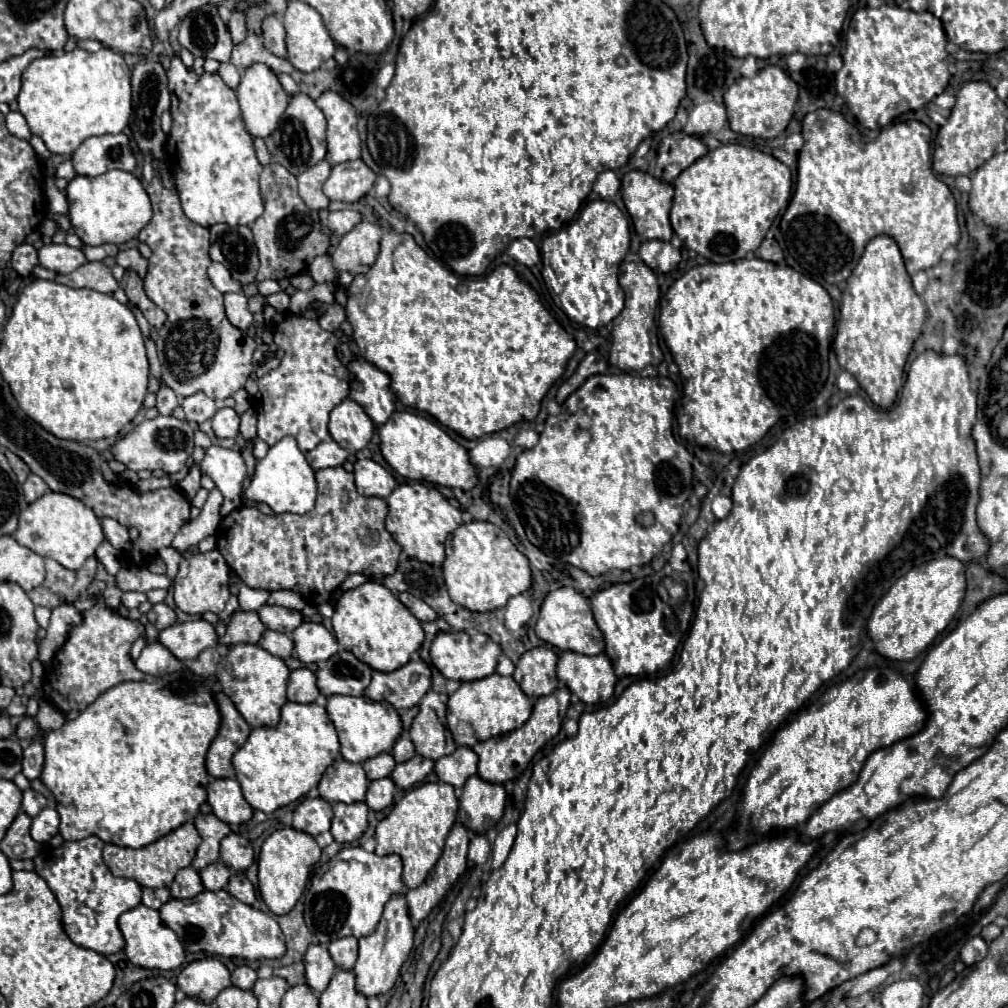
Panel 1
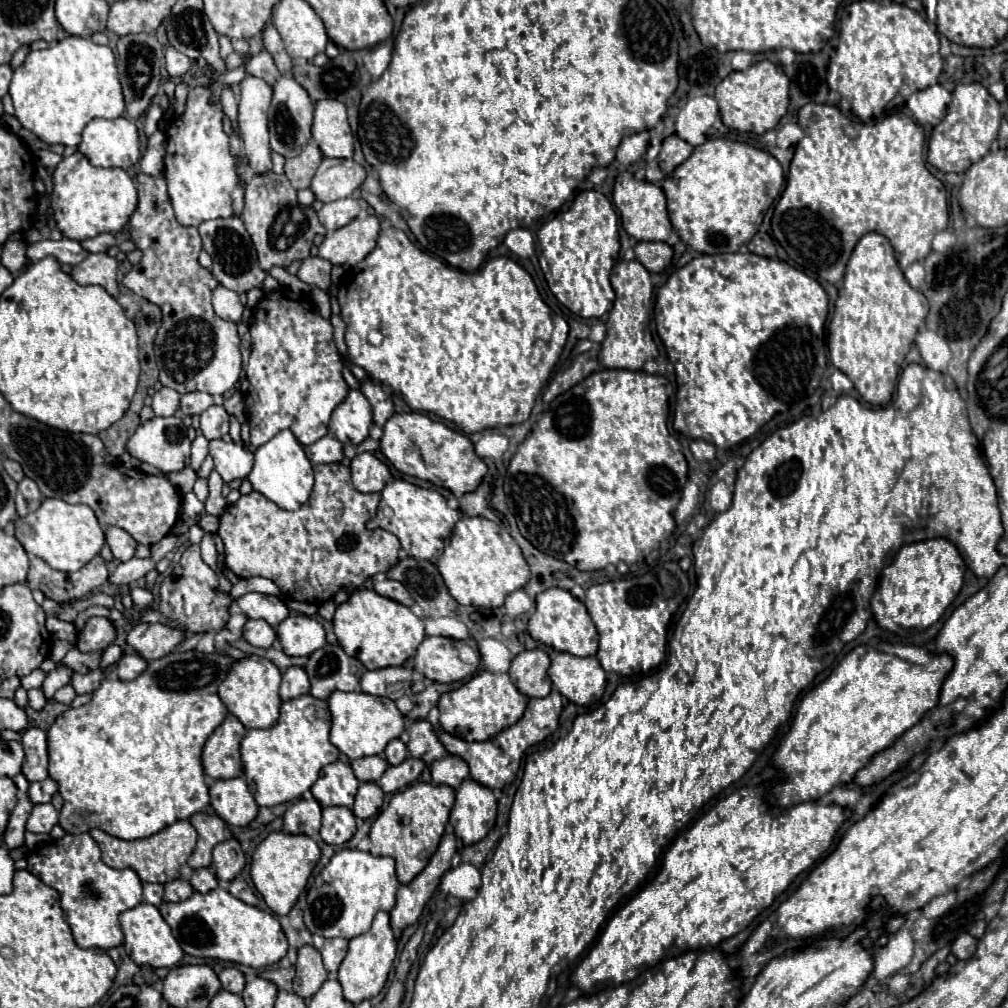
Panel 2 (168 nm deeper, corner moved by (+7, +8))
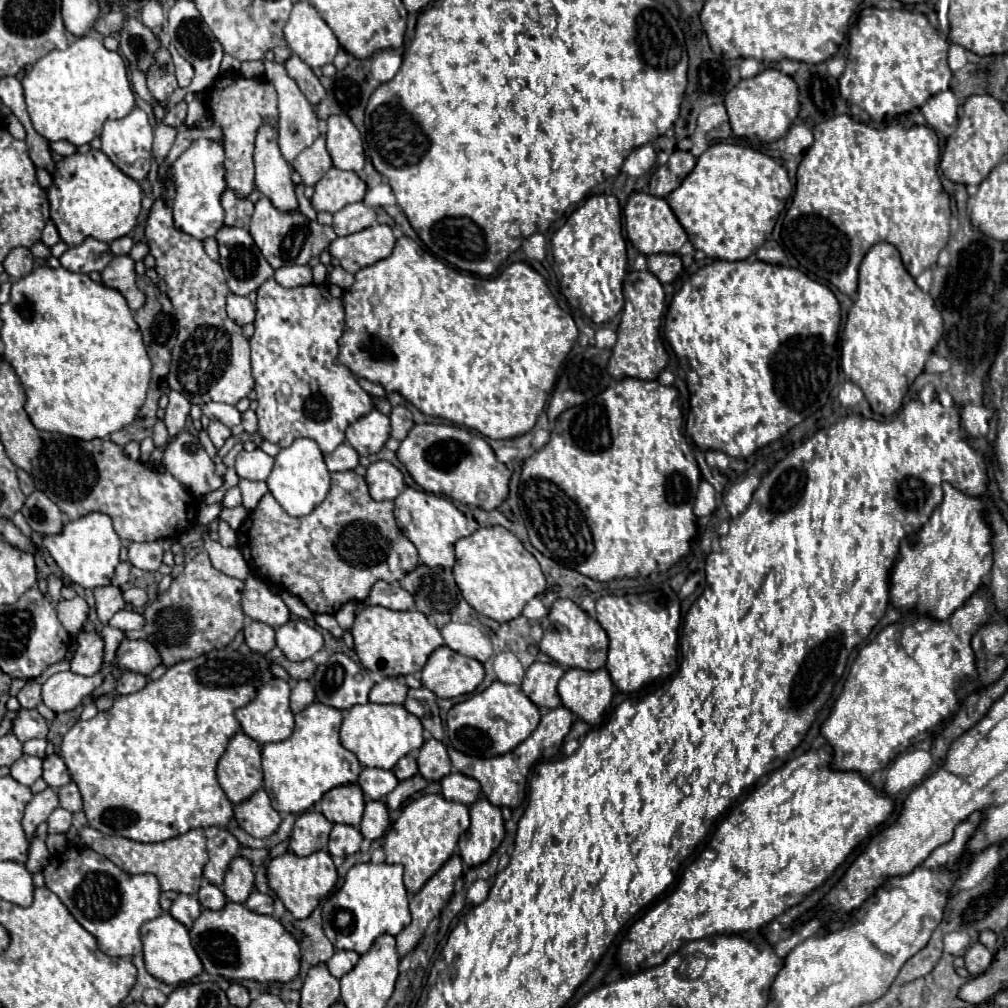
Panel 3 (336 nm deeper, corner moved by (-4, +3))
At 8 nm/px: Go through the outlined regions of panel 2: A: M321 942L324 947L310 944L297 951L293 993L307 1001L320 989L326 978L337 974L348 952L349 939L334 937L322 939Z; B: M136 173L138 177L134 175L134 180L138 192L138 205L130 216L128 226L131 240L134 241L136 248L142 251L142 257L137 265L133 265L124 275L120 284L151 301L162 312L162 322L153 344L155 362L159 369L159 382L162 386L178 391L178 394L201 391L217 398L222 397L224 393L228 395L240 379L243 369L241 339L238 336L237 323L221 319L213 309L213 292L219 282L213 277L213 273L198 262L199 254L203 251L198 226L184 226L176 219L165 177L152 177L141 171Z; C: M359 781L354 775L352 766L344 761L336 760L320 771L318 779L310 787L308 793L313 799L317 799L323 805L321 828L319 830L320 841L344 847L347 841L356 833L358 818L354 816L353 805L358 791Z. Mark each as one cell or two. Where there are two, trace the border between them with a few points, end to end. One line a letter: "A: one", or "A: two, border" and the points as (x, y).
A: two, border (319, 947), (318, 950), (322, 957), (323, 967), (331, 975)
B: one
C: two, border (323, 806), (343, 805), (352, 809)

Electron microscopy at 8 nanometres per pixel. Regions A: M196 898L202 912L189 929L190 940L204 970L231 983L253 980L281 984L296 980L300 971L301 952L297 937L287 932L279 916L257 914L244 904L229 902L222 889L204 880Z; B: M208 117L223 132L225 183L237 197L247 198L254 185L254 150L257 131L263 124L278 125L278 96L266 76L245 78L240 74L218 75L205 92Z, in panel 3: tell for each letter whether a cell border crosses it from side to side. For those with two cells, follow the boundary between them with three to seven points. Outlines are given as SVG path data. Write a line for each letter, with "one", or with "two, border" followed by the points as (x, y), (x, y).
A: two, border (227, 900), (226, 904), (220, 909), (202, 909)
B: one

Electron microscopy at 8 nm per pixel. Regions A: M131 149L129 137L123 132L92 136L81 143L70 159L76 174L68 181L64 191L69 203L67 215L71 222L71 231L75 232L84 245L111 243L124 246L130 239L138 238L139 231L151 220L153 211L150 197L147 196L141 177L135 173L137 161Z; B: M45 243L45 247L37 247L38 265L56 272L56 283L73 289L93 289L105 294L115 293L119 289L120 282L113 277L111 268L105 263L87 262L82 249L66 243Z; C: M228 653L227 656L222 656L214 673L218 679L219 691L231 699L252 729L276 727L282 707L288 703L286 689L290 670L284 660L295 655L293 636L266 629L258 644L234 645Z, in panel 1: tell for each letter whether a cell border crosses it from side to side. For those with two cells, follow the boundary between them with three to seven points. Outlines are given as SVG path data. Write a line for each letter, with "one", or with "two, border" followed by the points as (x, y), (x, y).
A: two, border (134, 172), (113, 168), (95, 176), (76, 174)
B: two, border (88, 262), (81, 264), (68, 273), (57, 274)
C: two, border (257, 644), (271, 653), (284, 659)

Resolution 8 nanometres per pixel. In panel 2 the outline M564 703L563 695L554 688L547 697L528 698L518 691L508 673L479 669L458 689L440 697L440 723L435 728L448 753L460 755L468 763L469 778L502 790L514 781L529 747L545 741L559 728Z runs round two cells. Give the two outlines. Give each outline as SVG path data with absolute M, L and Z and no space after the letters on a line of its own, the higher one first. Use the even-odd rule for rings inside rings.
M477 670L458 689L444 693L438 700L439 726L464 741L486 741L503 729L517 723L524 715L529 698L522 695L512 683L508 673L490 673Z
M551 689L547 697L529 698L527 707L522 718L511 727L503 729L493 738L486 741L464 741L460 737L454 737L450 733L443 731L438 725L435 726L438 738L446 747L448 753L460 755L470 771L469 778L486 785L490 789L504 789L512 784L514 777L521 765L523 756L532 745L545 741L554 731L559 728L559 715L563 710L565 699L556 689Z

